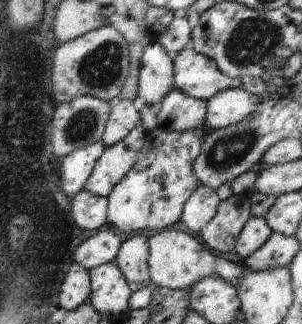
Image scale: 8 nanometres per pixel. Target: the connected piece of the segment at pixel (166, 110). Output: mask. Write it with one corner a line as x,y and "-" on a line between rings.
172,89
159,105
157,120
162,129
186,133
206,128
207,102

